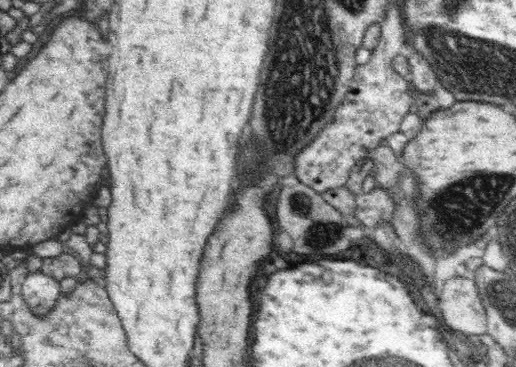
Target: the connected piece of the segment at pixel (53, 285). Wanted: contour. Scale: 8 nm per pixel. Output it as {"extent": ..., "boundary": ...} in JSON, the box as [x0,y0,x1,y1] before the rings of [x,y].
{"extent":[22,269,60,316],"boundary":[[[42,269],[30,271],[22,284],[22,295],[34,313],[44,316],[59,297],[60,281]]]}

